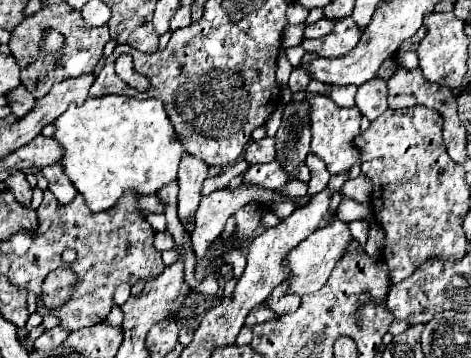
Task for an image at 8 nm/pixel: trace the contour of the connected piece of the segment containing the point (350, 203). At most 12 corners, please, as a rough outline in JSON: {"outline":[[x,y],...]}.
{"outline":[[343,198],[337,216],[353,222],[373,218],[371,204]]}

